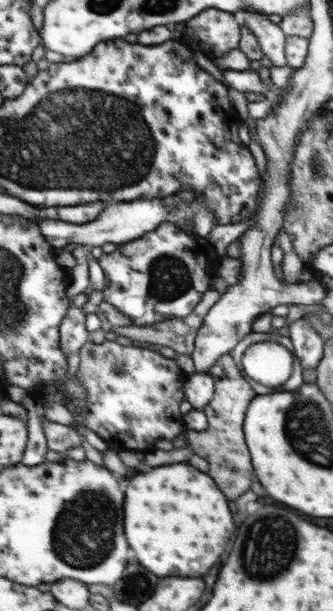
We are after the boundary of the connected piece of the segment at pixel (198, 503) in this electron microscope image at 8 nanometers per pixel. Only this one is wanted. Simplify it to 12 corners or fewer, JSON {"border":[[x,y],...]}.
{"border":[[196,467],[128,481],[126,539],[154,575],[206,575],[234,521]]}

